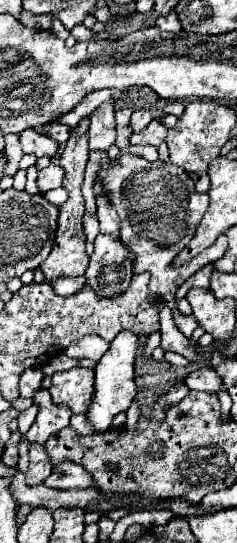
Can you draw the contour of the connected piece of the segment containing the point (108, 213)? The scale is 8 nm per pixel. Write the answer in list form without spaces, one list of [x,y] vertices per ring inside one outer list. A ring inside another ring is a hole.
[[[97,181],[93,185],[95,191],[95,201],[97,201],[97,217],[101,221],[101,231],[103,233],[113,233],[115,237],[119,237],[119,217],[113,209],[113,205],[109,203],[109,197],[99,197],[99,193],[103,193],[103,183]]]

